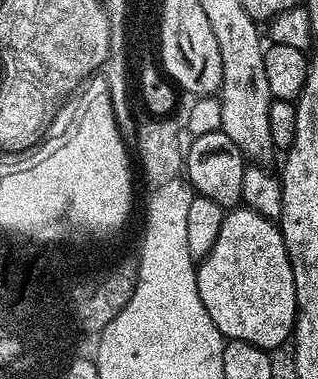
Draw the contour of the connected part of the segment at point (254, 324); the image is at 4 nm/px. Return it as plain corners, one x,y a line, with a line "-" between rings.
244,207
230,208
211,251
206,257
200,258
197,265
197,286
199,299
203,299
203,307
207,307
207,315
211,315
211,323
219,327
222,337
251,343
266,351
274,351
292,338
293,326
297,323
295,275
278,222
269,221

